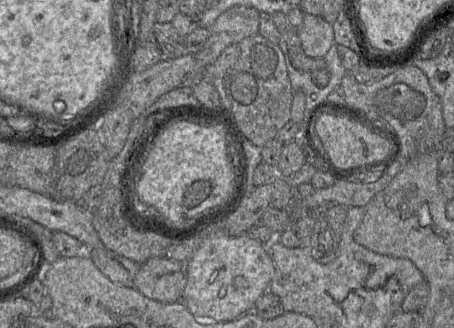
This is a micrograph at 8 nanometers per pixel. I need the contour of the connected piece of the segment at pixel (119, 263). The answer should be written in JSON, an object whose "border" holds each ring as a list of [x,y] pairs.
{"border":[[[105,246],[86,248],[85,253],[112,282],[122,286],[133,286],[133,280],[140,264],[107,249]]]}

